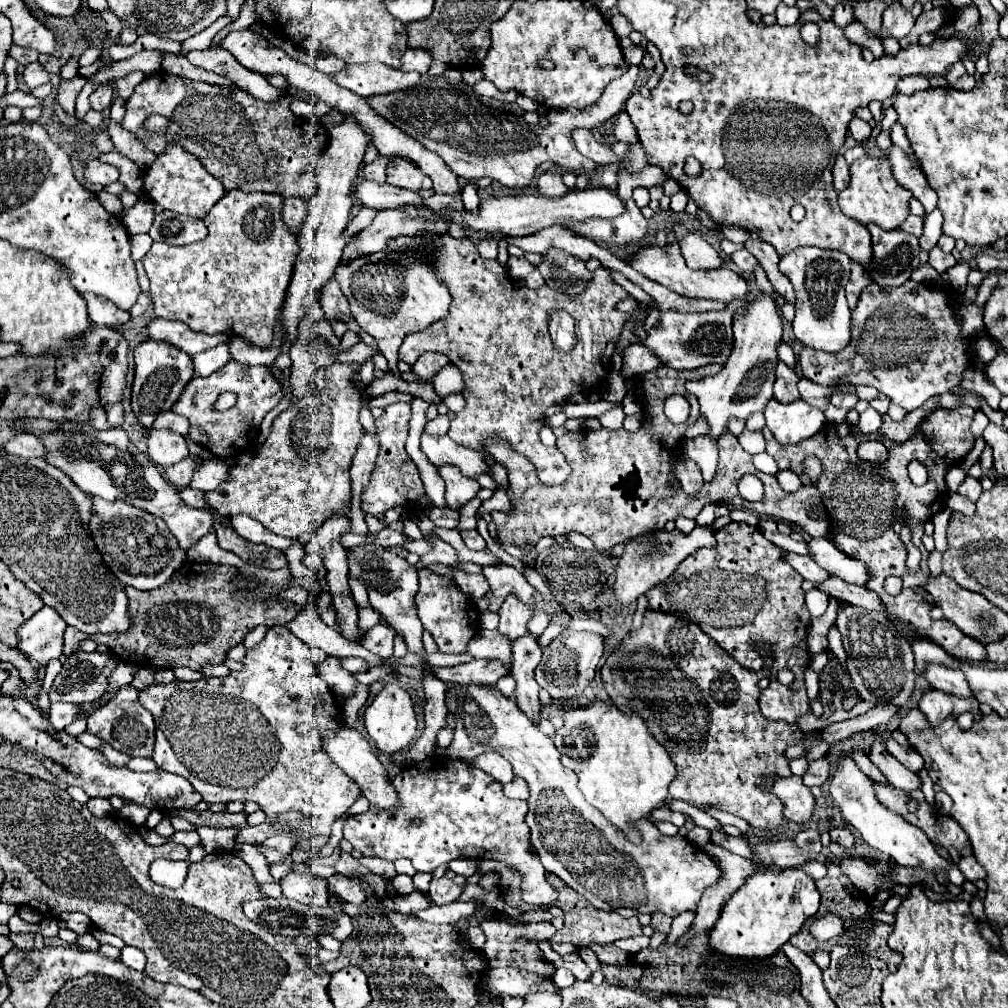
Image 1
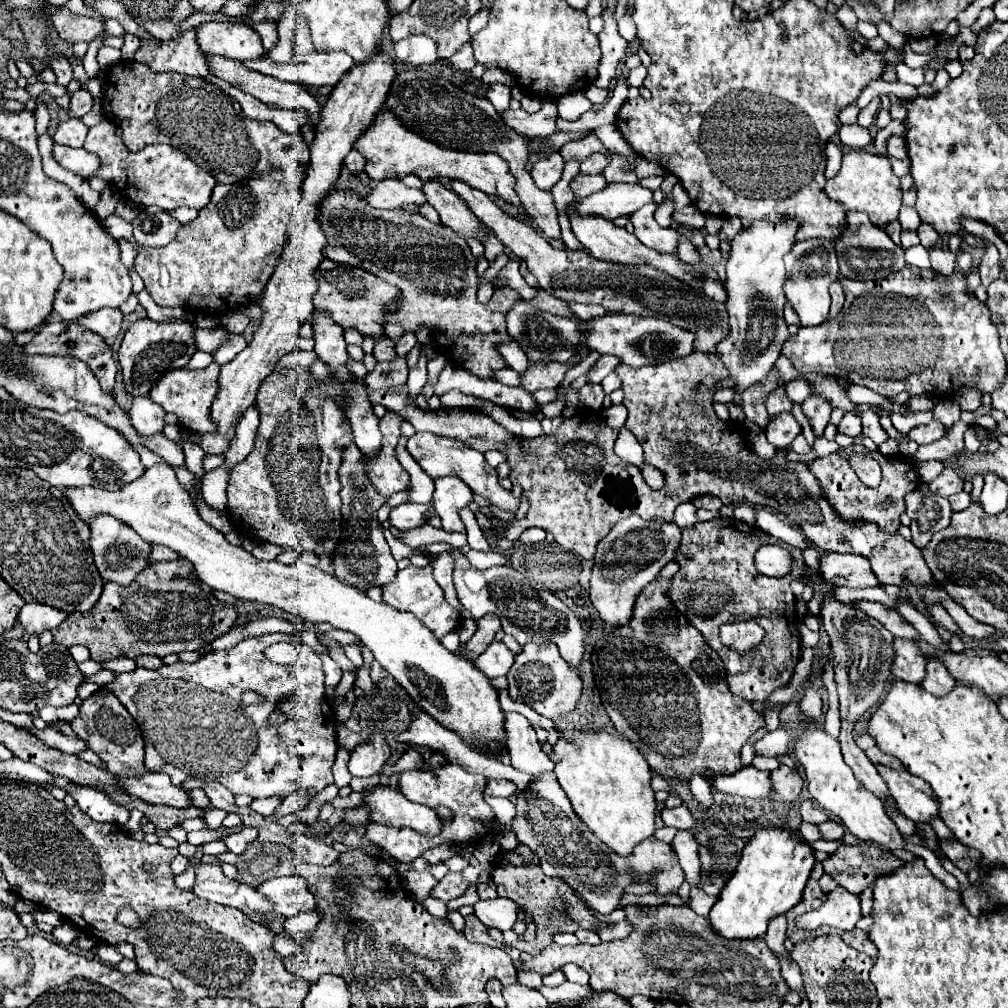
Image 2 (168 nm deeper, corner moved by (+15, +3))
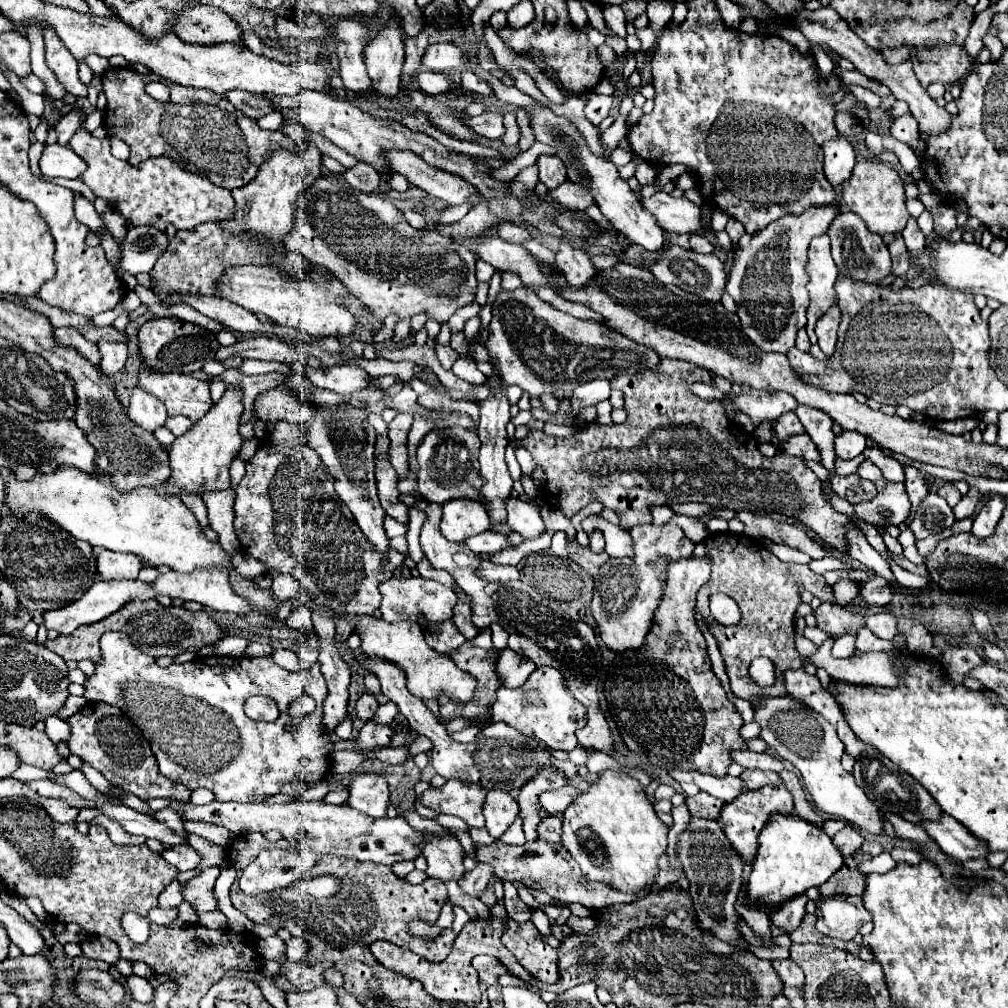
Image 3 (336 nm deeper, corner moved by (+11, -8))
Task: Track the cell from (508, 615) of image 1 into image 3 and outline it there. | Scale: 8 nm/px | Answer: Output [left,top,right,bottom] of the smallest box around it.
[446,629,500,719]

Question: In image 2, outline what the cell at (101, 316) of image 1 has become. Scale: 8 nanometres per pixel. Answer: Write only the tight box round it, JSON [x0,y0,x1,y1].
[80,308,122,342]

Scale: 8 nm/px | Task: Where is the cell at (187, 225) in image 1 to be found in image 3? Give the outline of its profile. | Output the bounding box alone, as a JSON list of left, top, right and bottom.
[120,227,168,275]

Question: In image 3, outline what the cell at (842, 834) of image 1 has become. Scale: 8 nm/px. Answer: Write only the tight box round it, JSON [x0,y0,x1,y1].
[832,825,864,857]

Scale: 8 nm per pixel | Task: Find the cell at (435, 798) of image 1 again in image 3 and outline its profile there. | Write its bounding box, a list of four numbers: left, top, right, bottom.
[418,779,486,829]

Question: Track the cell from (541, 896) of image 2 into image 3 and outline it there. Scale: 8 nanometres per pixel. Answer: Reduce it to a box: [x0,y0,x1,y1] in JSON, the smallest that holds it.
[490,904,560,983]

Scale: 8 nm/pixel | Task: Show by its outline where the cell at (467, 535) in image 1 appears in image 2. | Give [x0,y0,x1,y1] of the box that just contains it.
[434,476,474,532]

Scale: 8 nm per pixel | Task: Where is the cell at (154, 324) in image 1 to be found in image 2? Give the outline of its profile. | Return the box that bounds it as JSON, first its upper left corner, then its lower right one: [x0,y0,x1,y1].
[196,328,228,352]

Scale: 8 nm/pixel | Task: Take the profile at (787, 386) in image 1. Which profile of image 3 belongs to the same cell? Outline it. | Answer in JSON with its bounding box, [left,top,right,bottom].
[776,413,804,439]

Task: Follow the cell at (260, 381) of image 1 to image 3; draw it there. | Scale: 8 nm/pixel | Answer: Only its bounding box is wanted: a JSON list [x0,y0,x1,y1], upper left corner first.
[140,367,210,423]

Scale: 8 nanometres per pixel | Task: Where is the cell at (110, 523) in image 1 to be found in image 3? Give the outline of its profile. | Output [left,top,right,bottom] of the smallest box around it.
[98,549,142,581]

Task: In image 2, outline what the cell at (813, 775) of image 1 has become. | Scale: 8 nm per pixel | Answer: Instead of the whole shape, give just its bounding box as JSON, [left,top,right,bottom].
[770,766,802,802]

